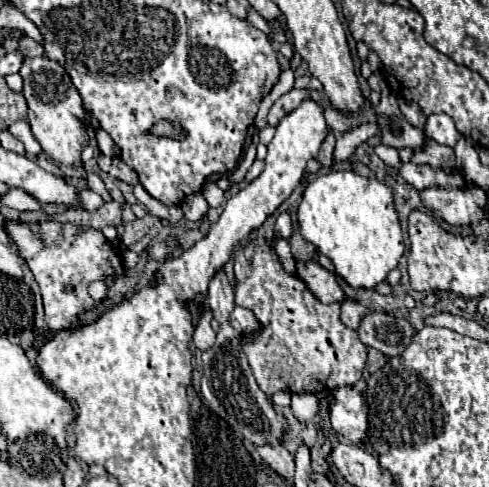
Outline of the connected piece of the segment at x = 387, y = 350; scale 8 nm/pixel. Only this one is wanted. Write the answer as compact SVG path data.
M368 312L362 316L358 336L366 346L380 350L386 356L398 356L412 340L412 326L404 318L386 312Z

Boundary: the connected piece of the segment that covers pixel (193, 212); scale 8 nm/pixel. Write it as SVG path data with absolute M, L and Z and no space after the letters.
M196 192L196 194L190 194L190 196L184 198L184 202L182 202L182 210L184 210L184 214L186 214L188 220L198 222L198 220L206 214L206 210L208 210L208 202L206 202L206 198L202 196L202 192Z

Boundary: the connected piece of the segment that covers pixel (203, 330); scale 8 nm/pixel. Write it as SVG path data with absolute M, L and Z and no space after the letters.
M206 310L206 312L202 314L198 326L194 328L192 340L194 340L194 344L196 344L198 350L208 350L208 348L214 344L214 340L216 340L216 332L212 330L210 320L212 320L212 312Z

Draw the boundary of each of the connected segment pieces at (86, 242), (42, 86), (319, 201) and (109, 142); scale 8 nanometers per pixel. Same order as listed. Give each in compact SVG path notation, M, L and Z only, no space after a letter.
M48 220L36 224L6 222L6 232L18 246L40 286L46 324L52 332L68 328L78 314L92 310L92 298L88 294L90 282L104 278L108 284L112 284L116 278L124 276L124 262L120 254L100 230L78 230L72 224Z
M36 56L24 58L20 76L24 80L24 98L28 102L28 122L42 150L60 164L82 166L80 152L88 144L88 134L84 128L86 112L82 106L82 98L66 70L46 56Z
M334 170L318 176L304 190L300 208L298 208L298 226L300 234L318 248L318 254L324 254L334 264L334 272L354 290L372 290L386 280L386 274L398 266L400 256L404 254L404 240L394 210L392 192L386 184L374 178L362 178L350 170Z
M98 130L98 132L96 132L96 138L98 138L98 146L100 146L100 151L102 154L109 157L115 156L115 143L112 138L104 132L104 130Z

